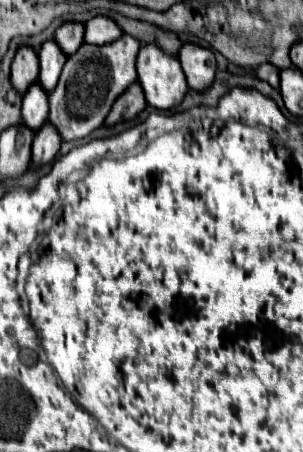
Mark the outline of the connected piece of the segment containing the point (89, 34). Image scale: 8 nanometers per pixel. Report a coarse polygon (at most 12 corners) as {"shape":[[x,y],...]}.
{"shape":[[106,16],[86,22],[84,44],[112,44],[120,28]]}

